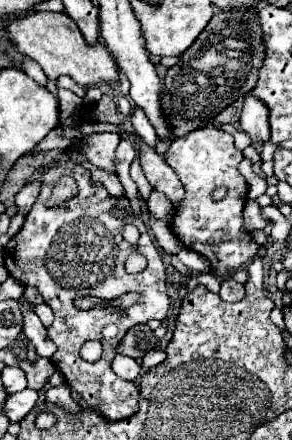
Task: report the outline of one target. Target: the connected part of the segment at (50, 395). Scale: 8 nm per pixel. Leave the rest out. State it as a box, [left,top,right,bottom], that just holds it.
[46,384,80,412]

